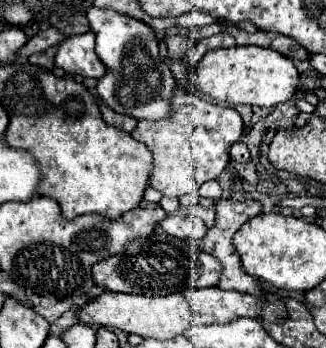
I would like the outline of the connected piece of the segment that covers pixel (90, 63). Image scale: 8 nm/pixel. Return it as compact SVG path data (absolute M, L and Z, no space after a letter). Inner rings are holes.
M77 34L65 40L55 56L55 66L67 74L75 74L81 78L101 78L105 74L105 66L97 58L95 50L95 34Z

